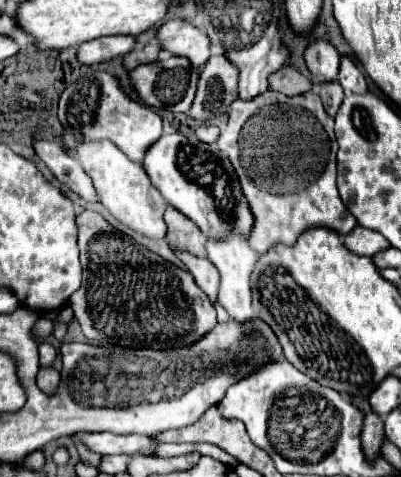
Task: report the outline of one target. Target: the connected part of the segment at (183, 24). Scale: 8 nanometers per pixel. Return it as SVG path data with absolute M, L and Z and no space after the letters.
M166 21L160 25L156 39L162 51L168 51L170 55L182 55L194 67L204 65L210 57L208 37L188 21Z

